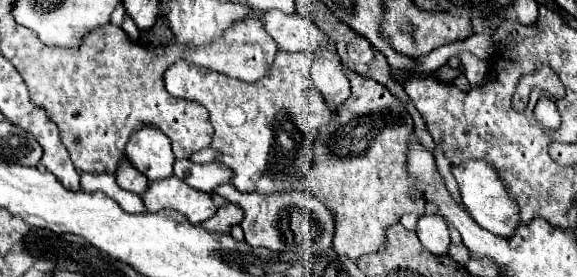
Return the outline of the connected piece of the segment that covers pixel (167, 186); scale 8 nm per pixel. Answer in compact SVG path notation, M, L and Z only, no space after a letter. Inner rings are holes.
M178 177L150 183L142 201L152 213L160 209L176 209L186 215L190 223L202 223L216 213L216 205L208 193L192 189Z

